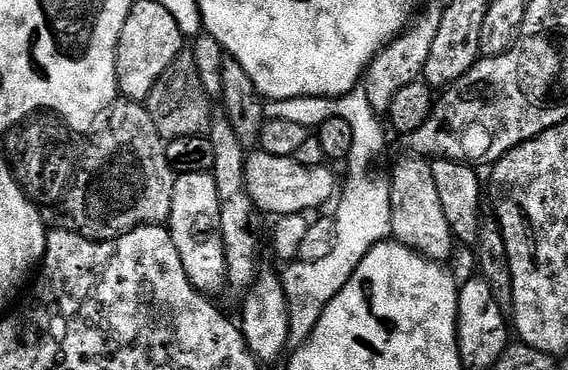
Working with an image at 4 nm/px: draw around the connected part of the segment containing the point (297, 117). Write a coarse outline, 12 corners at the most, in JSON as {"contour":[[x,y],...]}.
{"contour":[[367,92],[268,101],[265,118],[319,127],[345,117],[356,169],[381,160],[384,129]]}

